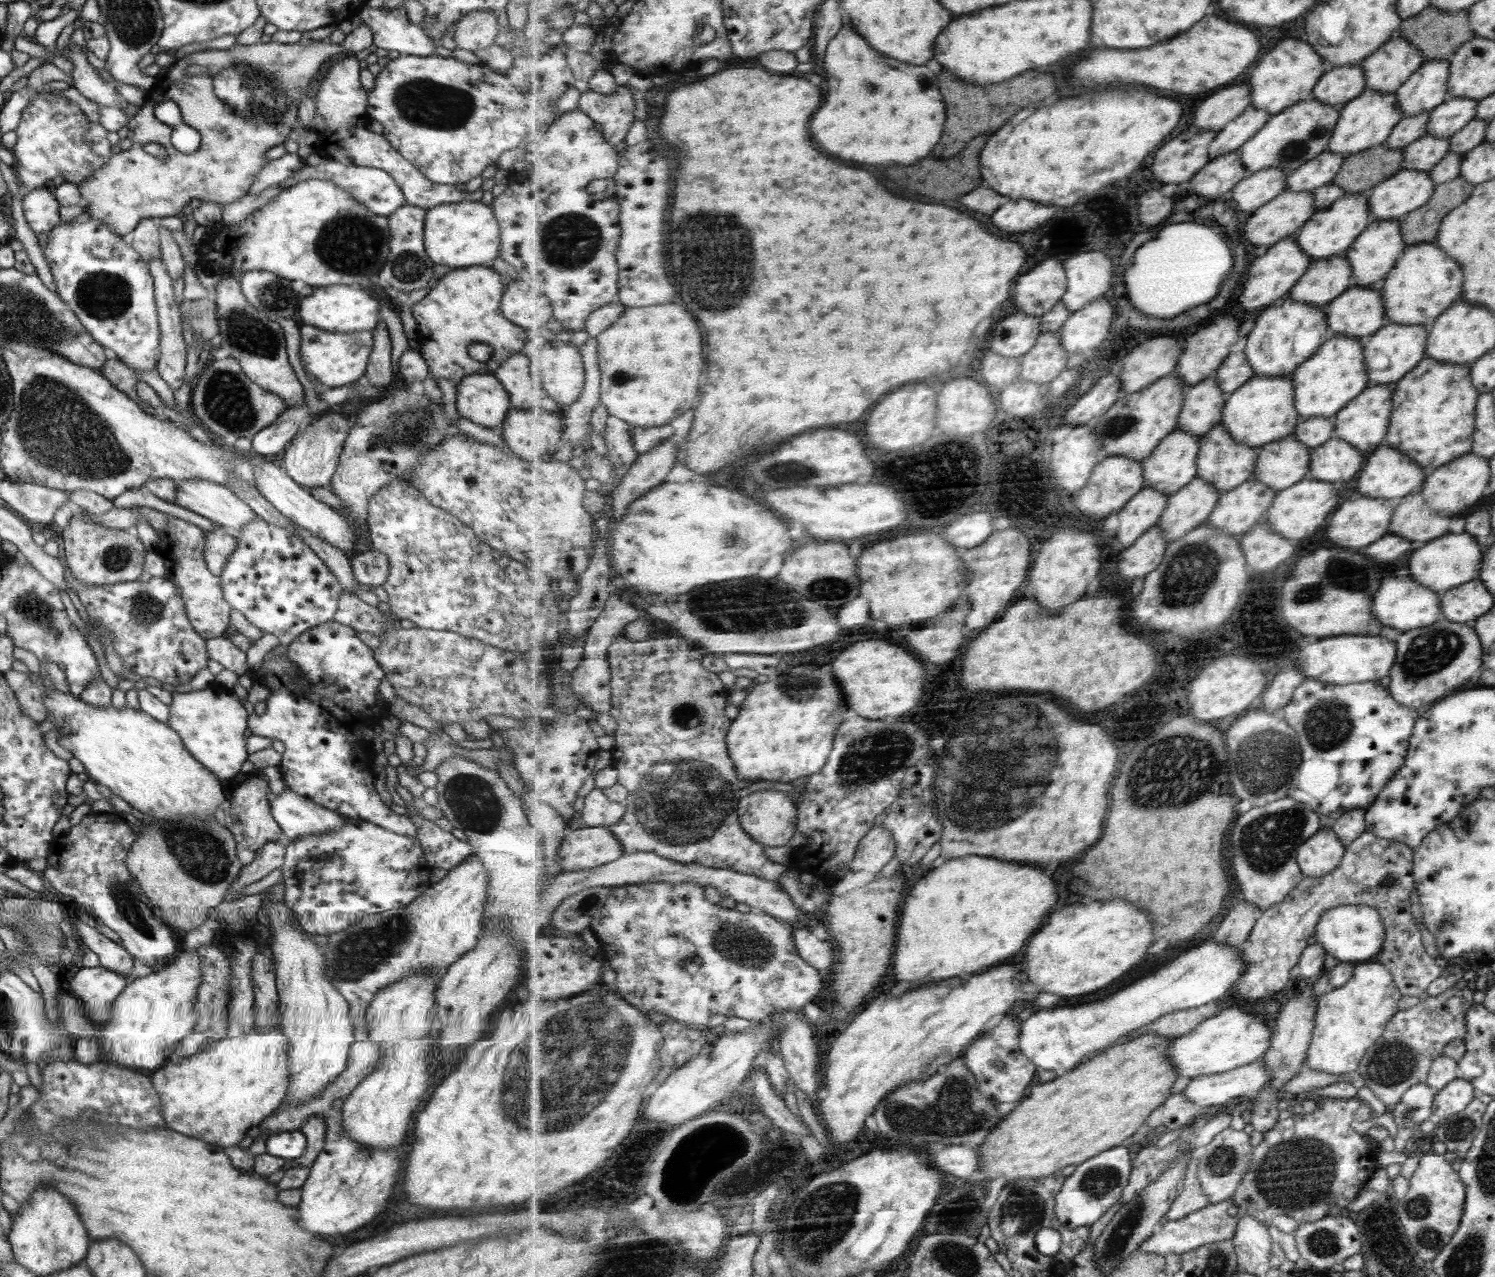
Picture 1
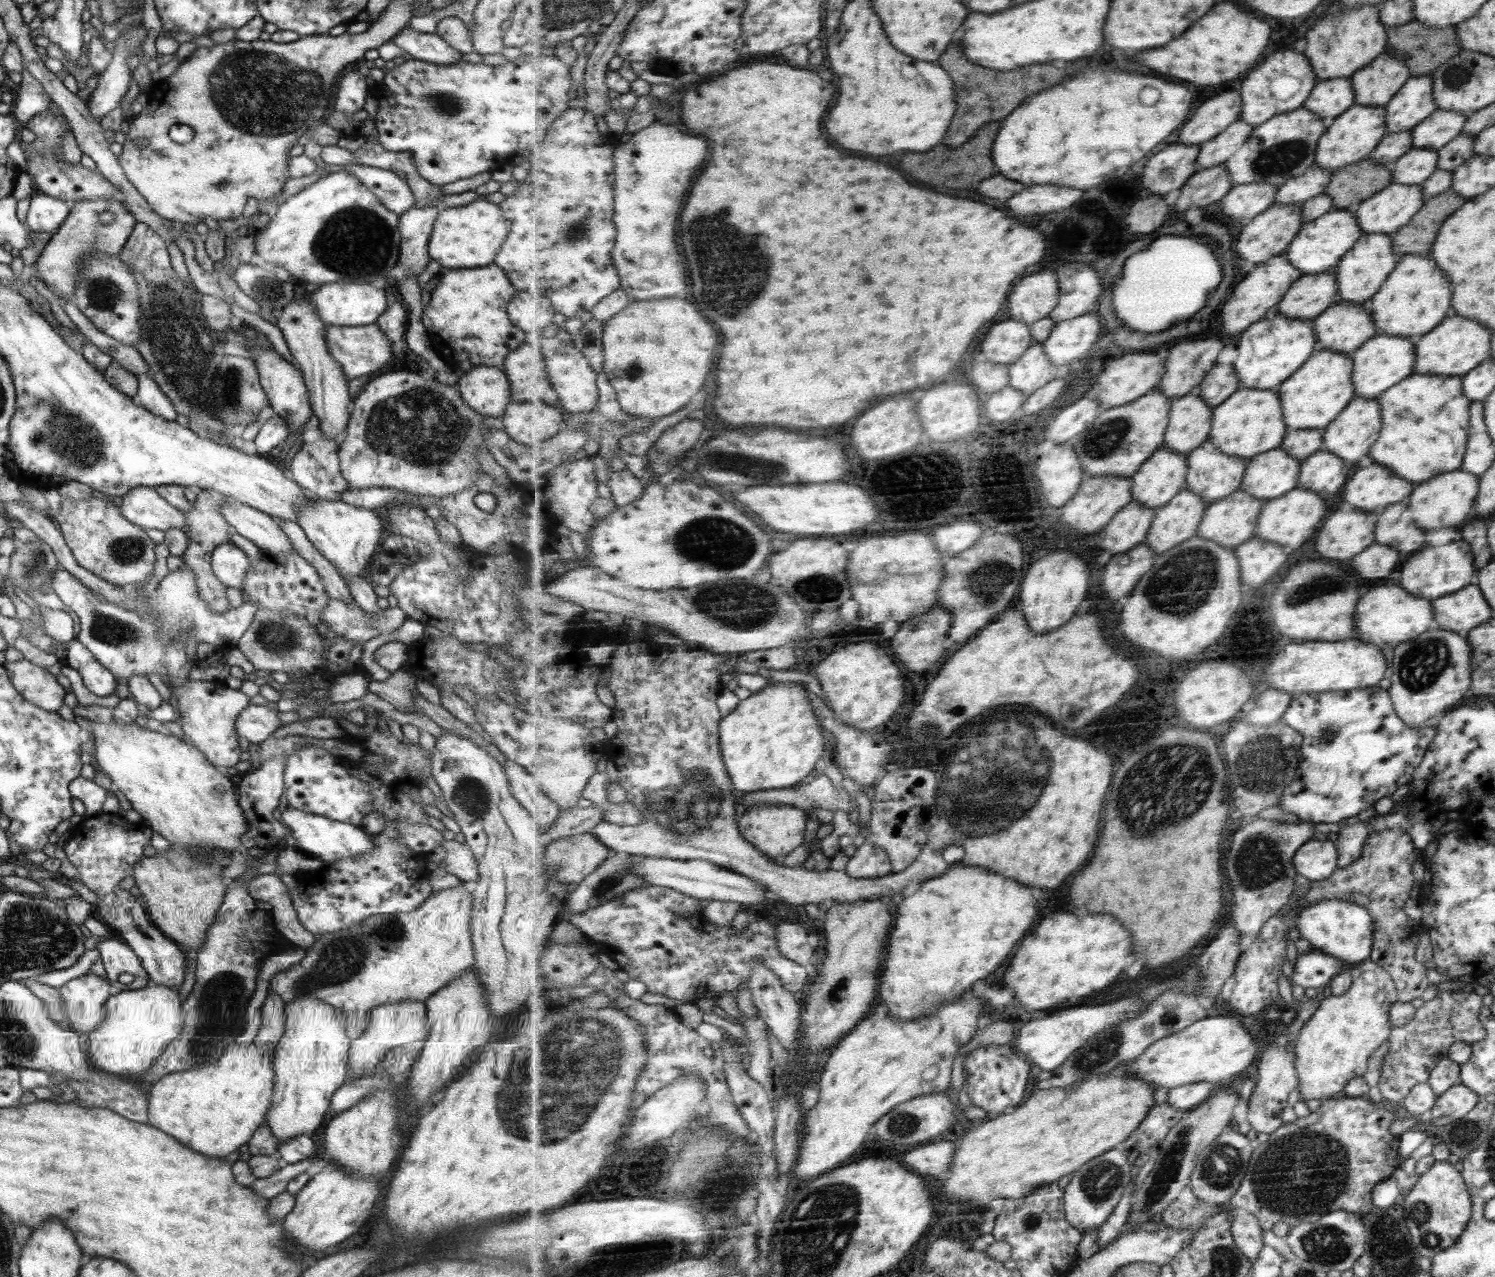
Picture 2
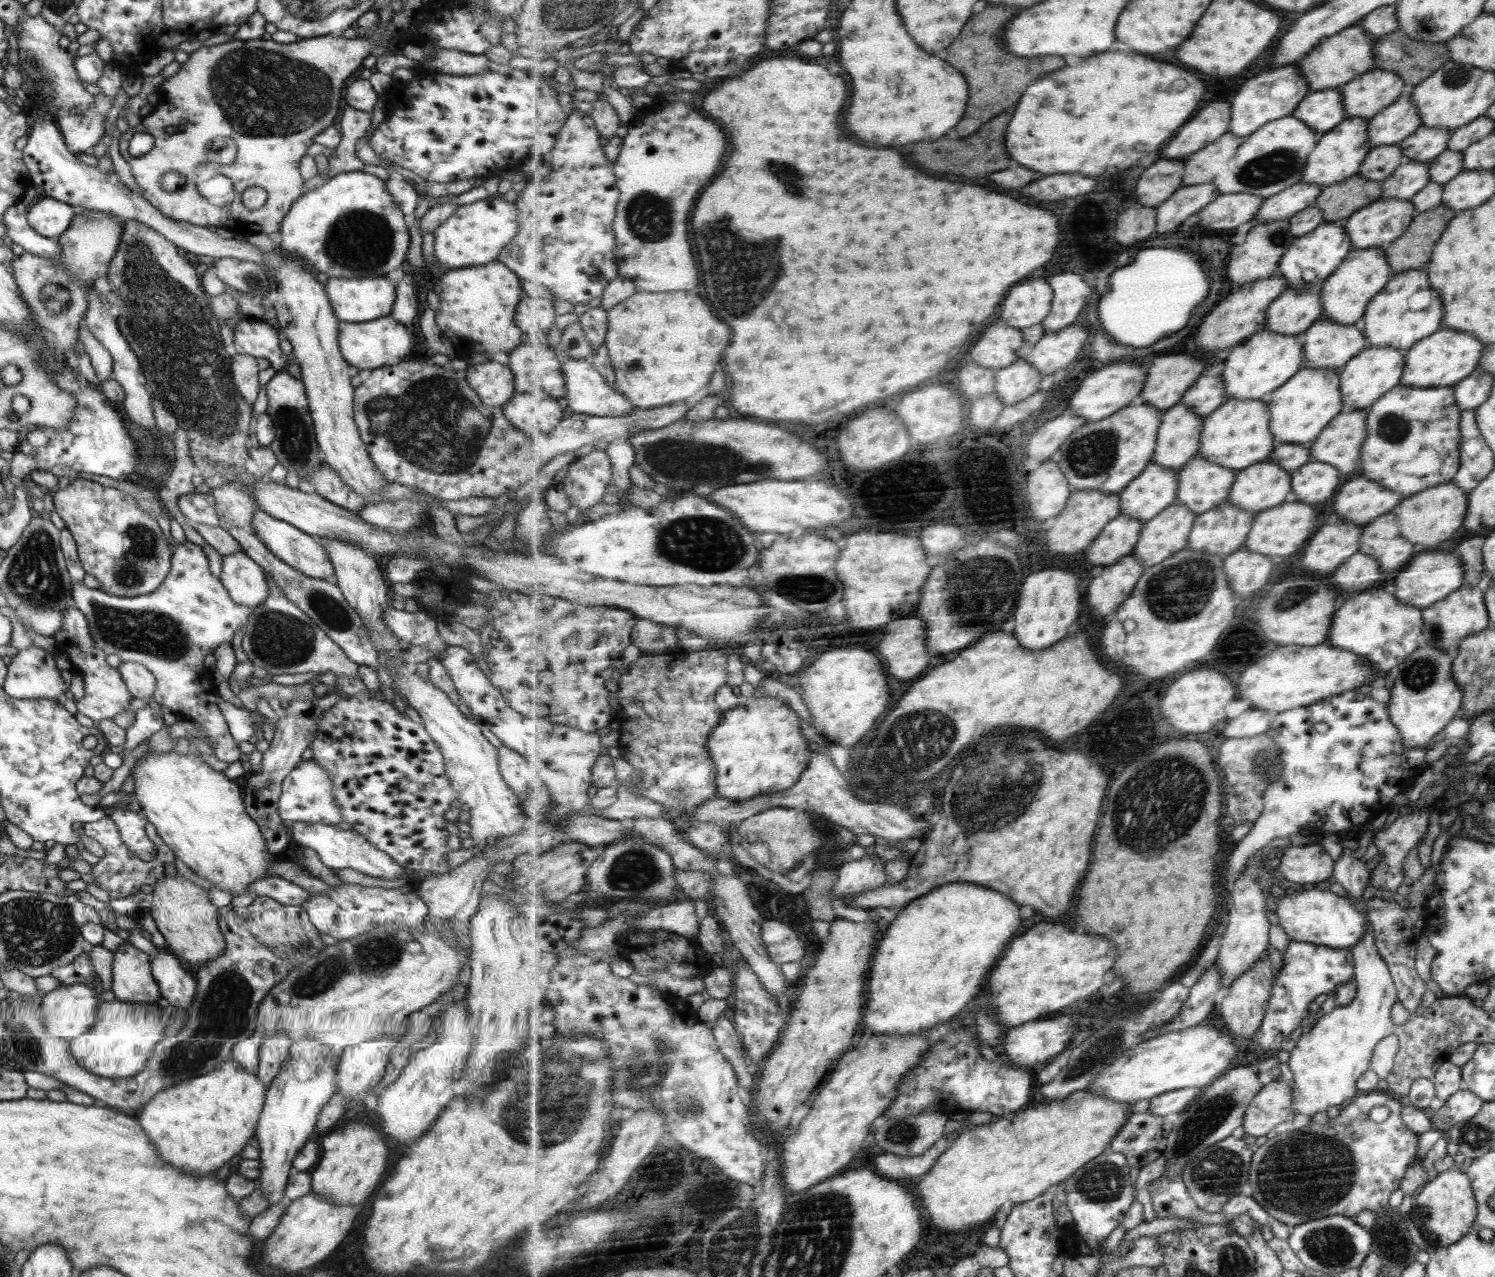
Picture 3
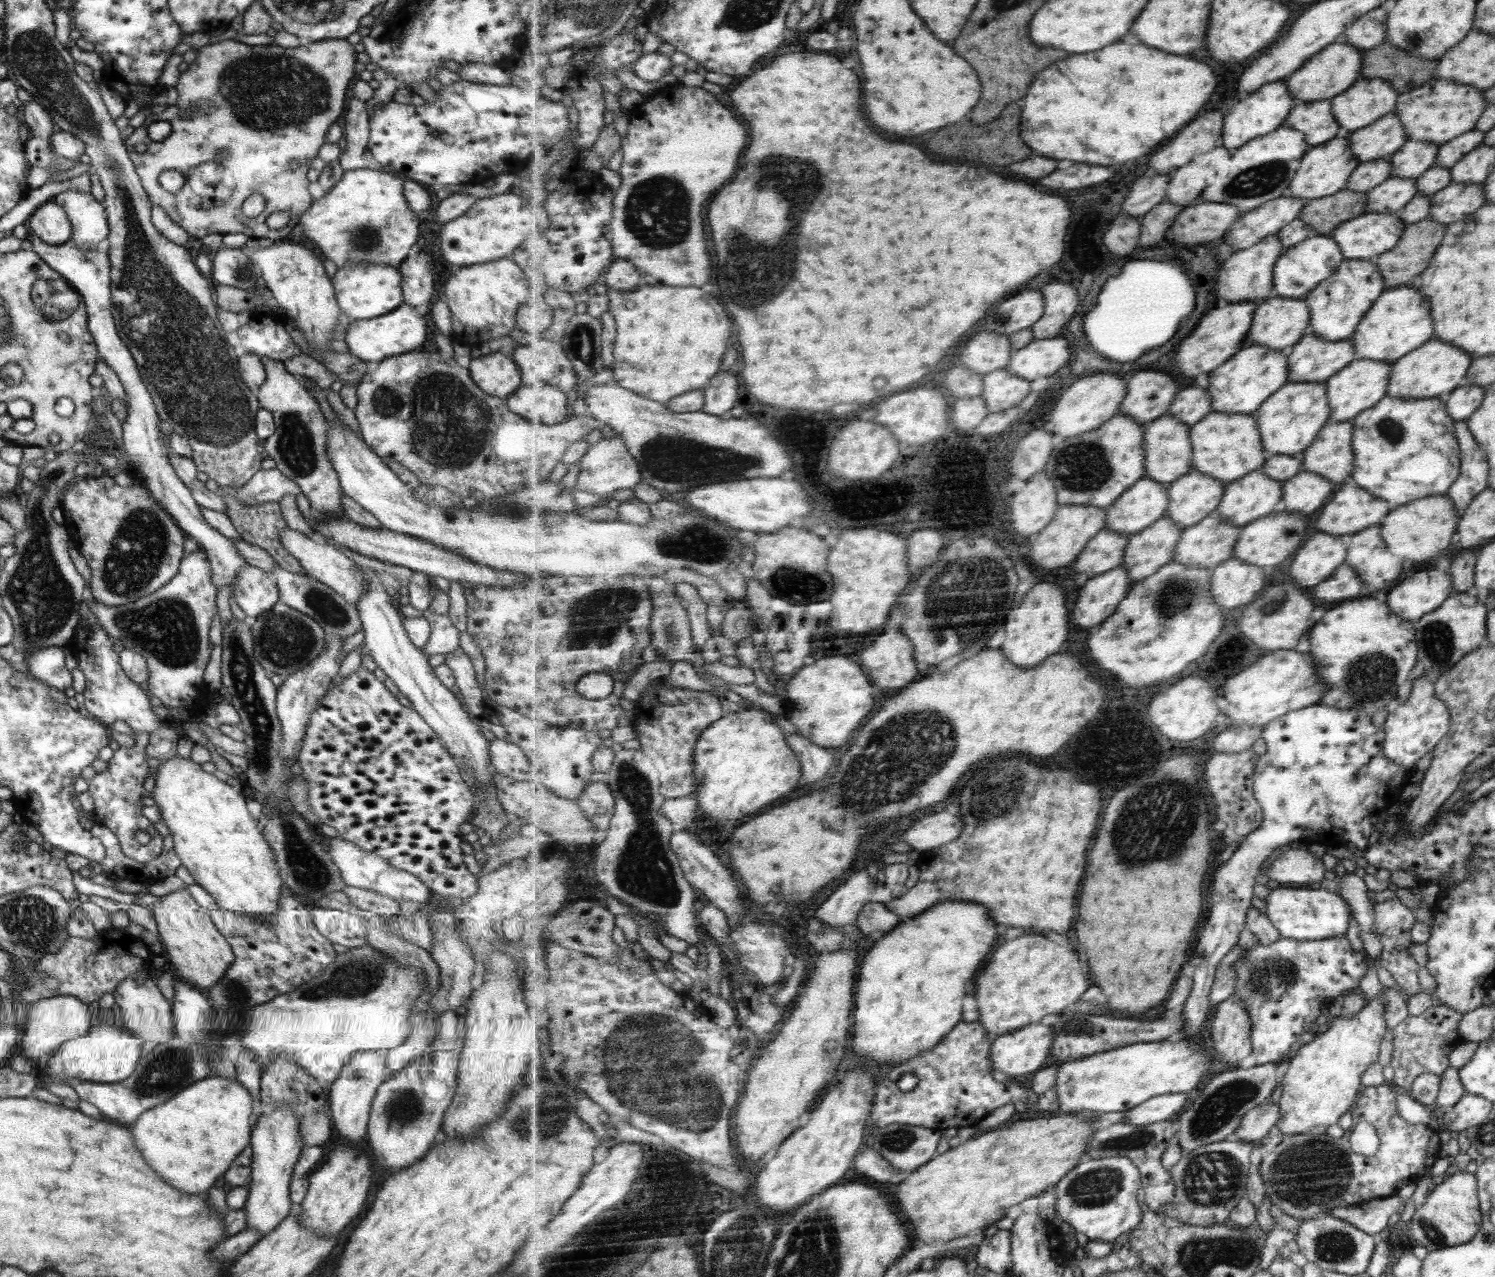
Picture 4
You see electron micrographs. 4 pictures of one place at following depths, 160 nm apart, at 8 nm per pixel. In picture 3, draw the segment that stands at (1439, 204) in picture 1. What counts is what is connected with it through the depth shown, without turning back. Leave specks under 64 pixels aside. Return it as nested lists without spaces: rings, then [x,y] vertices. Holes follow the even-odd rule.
[[[1442,205],[1416,213],[1402,236],[1380,245],[1393,272],[1426,268],[1434,244],[1455,213]]]

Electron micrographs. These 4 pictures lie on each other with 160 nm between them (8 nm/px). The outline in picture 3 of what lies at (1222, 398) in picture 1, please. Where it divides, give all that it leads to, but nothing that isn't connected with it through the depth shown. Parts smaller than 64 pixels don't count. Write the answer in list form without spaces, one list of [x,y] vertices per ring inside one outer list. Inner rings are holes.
[[[1180,402],[1173,409],[1164,411],[1154,462],[1175,470],[1180,474],[1183,468],[1190,462],[1190,459],[1201,452],[1205,419],[1205,417],[1195,413],[1195,410],[1191,409],[1188,403],[1184,402]]]

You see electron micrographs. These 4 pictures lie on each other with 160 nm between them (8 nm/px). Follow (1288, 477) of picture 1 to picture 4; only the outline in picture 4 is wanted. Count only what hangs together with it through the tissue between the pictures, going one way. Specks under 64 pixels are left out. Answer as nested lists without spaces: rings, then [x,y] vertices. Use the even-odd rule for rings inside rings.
[[[1264,470],[1230,483],[1219,512],[1238,526],[1245,527],[1259,518],[1268,517],[1285,500],[1284,483]]]

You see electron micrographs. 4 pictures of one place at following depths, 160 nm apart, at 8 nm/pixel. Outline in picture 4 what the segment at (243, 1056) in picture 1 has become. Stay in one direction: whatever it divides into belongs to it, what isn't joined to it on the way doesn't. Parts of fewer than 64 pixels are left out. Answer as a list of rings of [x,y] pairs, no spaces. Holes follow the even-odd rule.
[[[209,1076],[184,1088],[175,1097],[161,1105],[145,1110],[130,1126],[136,1150],[150,1166],[164,1176],[164,1180],[180,1192],[200,1194],[218,1180],[219,1176],[233,1166],[233,1161],[251,1144],[253,1122],[251,1114],[254,1099],[252,1094],[237,1080]]]

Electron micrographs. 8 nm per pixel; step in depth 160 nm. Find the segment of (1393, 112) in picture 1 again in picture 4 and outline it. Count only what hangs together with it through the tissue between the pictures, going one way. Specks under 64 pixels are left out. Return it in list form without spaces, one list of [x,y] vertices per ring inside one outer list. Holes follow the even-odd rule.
[[[1344,133],[1342,137],[1333,138],[1332,141],[1325,142],[1320,146],[1312,147],[1306,153],[1289,195],[1292,198],[1302,198],[1306,202],[1330,197],[1345,188],[1350,175],[1359,163],[1350,146],[1348,133]]]

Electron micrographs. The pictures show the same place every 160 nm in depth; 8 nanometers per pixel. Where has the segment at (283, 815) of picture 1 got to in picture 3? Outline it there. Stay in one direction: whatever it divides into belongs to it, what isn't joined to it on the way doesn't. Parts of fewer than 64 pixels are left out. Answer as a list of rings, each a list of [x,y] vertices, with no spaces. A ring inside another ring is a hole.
[[[294,822],[288,825],[293,844],[303,847],[308,846],[318,853],[320,860],[330,869],[352,868],[376,878],[394,880],[404,876],[407,872],[389,854],[378,850],[371,845],[361,834],[351,830],[340,830],[335,826],[322,824],[314,825],[310,822]]]

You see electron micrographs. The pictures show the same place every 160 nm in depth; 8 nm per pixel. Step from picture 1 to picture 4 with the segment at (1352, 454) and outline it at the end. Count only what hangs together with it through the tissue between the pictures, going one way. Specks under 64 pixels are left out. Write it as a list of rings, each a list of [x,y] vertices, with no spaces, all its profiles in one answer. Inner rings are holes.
[[[1301,471],[1284,483],[1286,511],[1312,514],[1326,504],[1332,494],[1332,483],[1321,474]]]

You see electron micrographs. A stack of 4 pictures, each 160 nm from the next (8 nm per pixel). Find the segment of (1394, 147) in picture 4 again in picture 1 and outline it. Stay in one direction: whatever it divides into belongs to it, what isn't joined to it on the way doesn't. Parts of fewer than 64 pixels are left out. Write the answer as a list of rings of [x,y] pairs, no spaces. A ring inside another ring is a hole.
[[[1444,59],[1424,62],[1395,92],[1402,118],[1412,118],[1437,108],[1448,97],[1448,67]]]

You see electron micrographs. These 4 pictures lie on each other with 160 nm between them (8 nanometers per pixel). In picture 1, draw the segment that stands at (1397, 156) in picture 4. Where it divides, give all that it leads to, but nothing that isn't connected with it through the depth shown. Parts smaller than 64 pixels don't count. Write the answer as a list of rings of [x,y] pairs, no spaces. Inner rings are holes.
[[[1449,96],[1429,112],[1426,134],[1448,139],[1475,119],[1477,102],[1470,98]]]

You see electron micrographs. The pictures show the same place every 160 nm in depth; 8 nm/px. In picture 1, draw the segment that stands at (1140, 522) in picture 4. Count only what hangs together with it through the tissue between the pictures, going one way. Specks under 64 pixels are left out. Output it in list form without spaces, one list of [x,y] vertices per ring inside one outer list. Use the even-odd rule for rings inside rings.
[[[1182,429],[1169,434],[1151,457],[1143,460],[1145,477],[1150,487],[1165,492],[1168,496],[1176,494],[1199,477],[1201,438]]]

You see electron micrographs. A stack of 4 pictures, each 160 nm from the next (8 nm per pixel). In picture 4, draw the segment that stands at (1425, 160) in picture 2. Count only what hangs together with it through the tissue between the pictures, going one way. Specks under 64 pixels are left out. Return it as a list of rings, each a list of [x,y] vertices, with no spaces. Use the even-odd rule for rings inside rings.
[[[1399,176],[1388,177],[1367,193],[1368,211],[1372,213],[1396,214],[1416,196],[1416,180]]]

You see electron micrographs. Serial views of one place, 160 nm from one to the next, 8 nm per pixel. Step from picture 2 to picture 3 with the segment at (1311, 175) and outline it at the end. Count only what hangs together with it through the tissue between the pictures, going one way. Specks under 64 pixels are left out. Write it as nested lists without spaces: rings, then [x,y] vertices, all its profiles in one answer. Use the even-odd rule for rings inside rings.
[[[1303,180],[1297,185],[1283,190],[1281,194],[1264,200],[1264,205],[1252,222],[1253,225],[1284,219],[1290,220],[1295,214],[1301,213],[1302,210],[1318,206],[1322,187],[1322,185]]]

